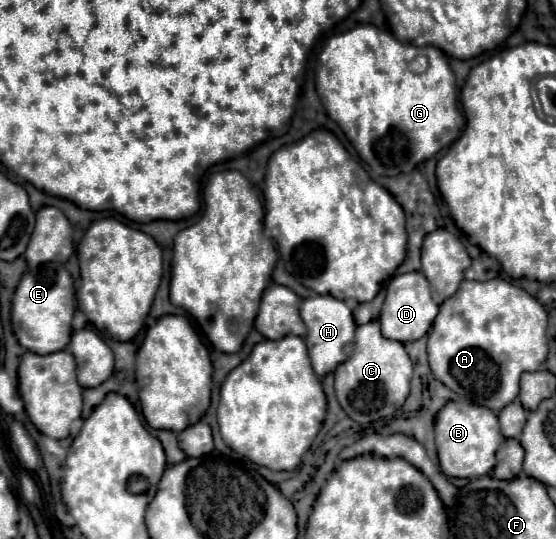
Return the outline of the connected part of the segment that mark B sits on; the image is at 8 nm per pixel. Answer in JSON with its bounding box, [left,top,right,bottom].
[436,401,504,477]

